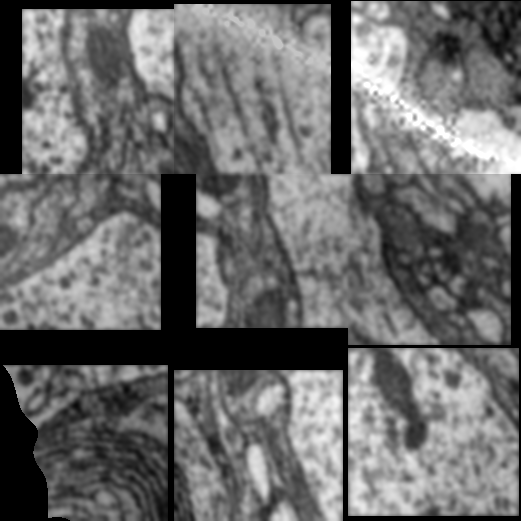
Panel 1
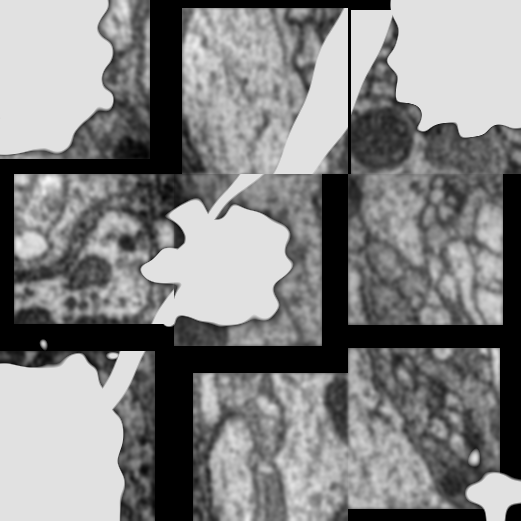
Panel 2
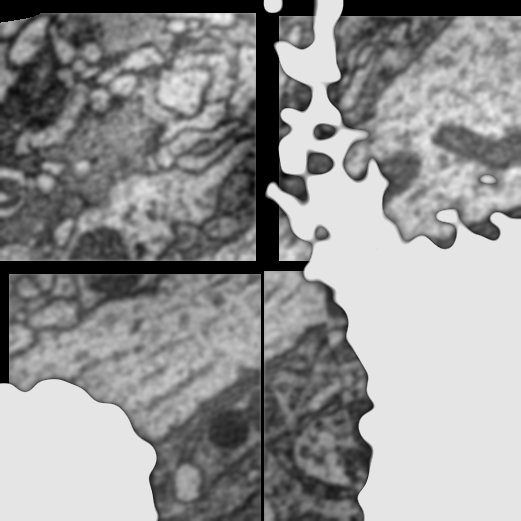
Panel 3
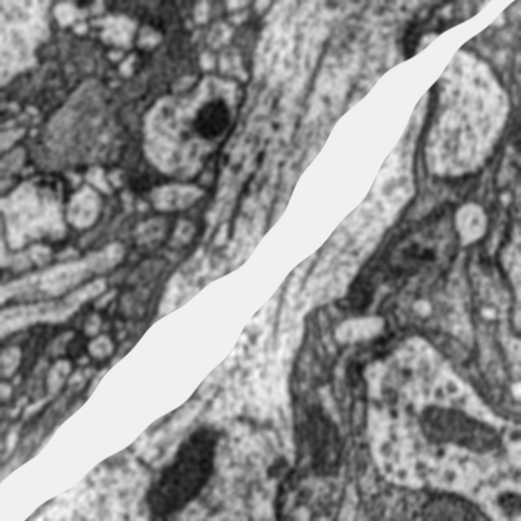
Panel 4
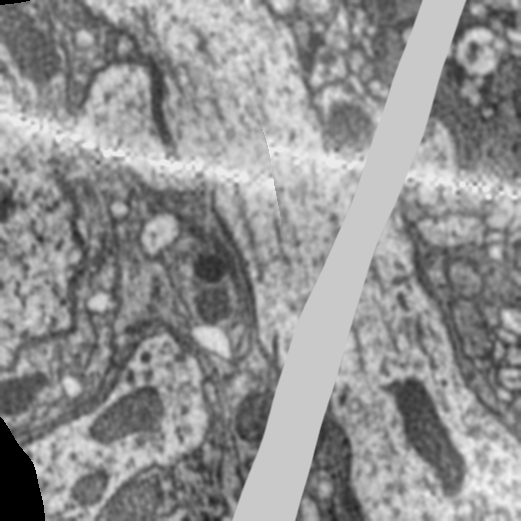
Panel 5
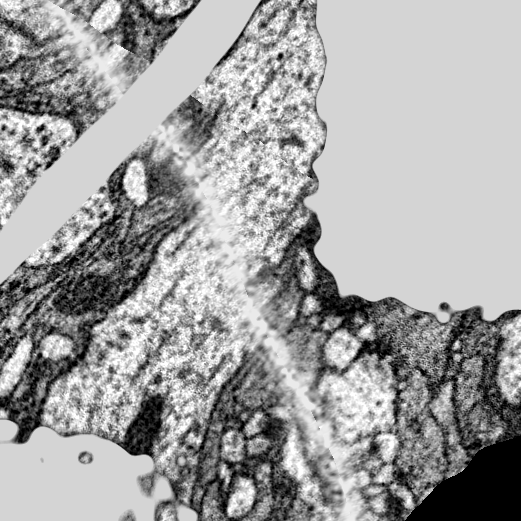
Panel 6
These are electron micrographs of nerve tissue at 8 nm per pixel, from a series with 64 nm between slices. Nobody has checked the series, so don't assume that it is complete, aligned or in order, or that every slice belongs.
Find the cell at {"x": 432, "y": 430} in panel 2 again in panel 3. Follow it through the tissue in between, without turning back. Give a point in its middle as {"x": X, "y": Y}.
{"x": 399, "y": 35}

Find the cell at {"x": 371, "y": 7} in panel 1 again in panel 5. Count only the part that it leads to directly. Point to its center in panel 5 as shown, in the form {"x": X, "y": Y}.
{"x": 378, "y": 88}

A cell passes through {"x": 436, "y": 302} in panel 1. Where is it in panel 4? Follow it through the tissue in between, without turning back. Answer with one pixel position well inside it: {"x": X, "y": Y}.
{"x": 102, "y": 348}

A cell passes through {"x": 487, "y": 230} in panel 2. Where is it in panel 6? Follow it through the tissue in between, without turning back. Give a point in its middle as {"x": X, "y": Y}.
{"x": 361, "y": 399}

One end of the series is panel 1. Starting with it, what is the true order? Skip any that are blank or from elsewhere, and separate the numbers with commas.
1, 6, 4, 5, 3, 2

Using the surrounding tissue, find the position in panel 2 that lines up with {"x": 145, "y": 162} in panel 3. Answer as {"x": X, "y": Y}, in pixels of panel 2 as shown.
{"x": 434, "y": 174}

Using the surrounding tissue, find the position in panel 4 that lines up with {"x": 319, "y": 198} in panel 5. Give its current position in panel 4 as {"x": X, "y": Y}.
{"x": 262, "y": 181}

